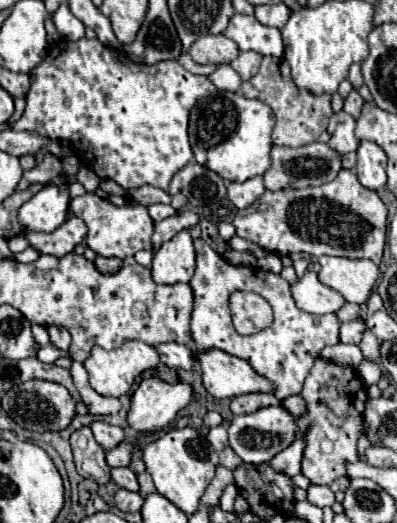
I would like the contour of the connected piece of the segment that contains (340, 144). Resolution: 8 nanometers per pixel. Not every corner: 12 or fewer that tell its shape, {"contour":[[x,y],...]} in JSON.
{"contour":[[344,110],[330,118],[330,148],[354,152],[356,120]]}

